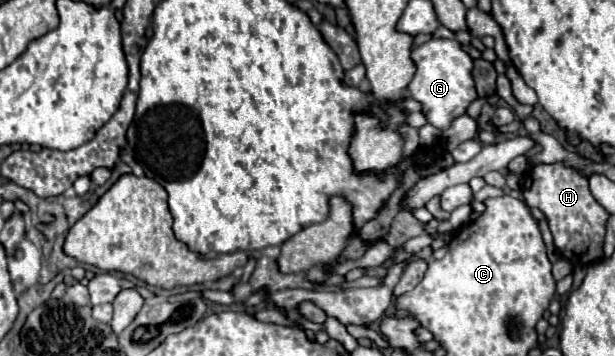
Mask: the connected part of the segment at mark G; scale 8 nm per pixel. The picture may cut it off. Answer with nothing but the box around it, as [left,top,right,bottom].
[409,38,477,132]

